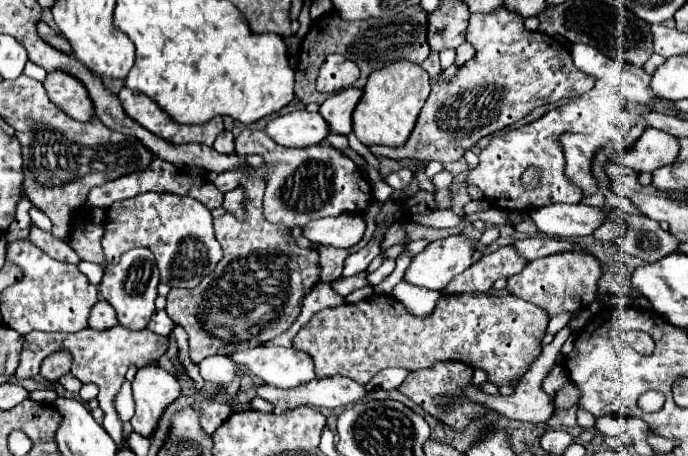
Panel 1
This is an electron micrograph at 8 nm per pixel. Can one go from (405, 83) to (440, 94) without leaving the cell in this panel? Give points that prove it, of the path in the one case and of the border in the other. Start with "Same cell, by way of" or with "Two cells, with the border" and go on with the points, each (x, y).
Two cells, with the border (367, 146), (377, 144), (395, 148), (396, 146), (406, 144), (417, 122), (419, 113), (431, 94), (432, 85), (430, 78)

